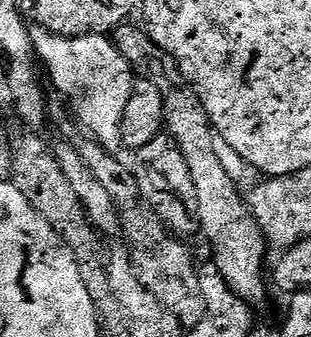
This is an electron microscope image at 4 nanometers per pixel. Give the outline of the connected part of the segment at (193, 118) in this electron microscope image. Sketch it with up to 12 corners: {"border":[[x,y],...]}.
{"border":[[148,30],[112,32],[128,70],[163,93],[200,234],[223,281],[265,299],[265,234],[215,153],[200,97]]}

